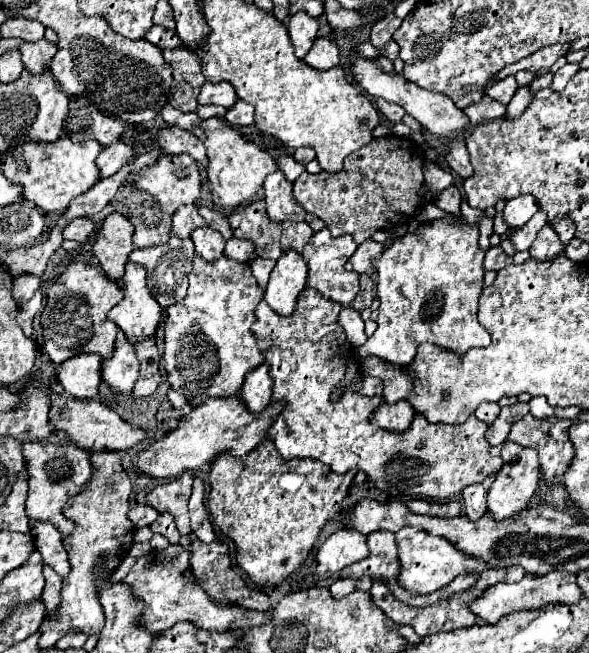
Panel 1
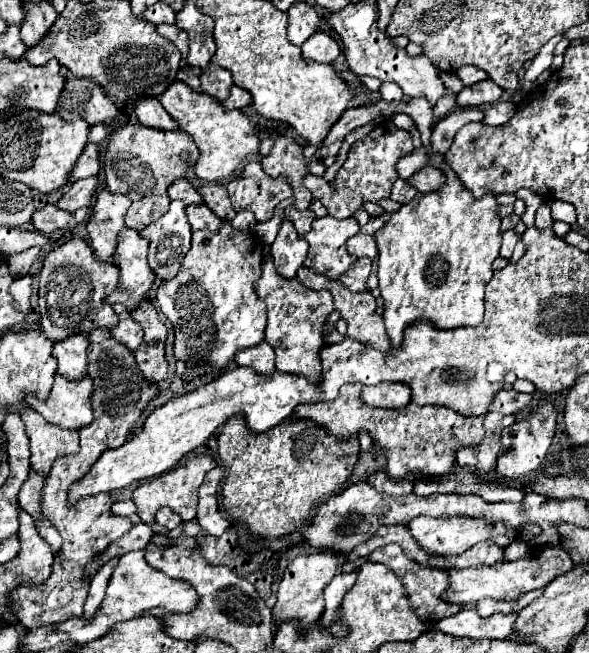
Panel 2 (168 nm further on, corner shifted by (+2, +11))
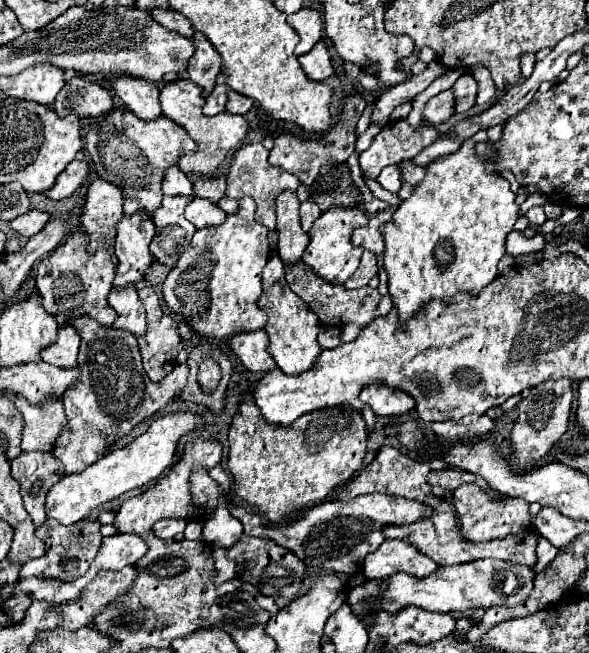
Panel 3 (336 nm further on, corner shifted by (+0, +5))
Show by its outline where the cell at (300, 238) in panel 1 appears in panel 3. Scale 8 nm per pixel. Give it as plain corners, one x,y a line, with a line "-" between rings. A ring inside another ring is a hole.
306,200
306,202
302,202
302,206
300,206
300,220
302,220
302,228
304,230
310,230
310,226
314,224
314,220
320,216
320,208
318,208
318,204
314,204
312,200

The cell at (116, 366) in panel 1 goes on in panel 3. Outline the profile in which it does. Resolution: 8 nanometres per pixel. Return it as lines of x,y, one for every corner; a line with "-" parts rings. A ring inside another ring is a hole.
136,286
112,288
110,294
108,294
108,304
118,314
118,318
114,322
114,328
128,330
136,338
146,334
146,314
144,314
144,306
138,298
138,288

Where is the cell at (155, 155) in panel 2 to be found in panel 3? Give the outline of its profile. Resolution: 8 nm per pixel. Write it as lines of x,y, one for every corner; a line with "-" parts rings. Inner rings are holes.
114,108
110,114
94,118
86,132
86,150
94,164
96,174
122,188
124,214
132,216
140,208
152,214
162,202
162,178
168,166
178,164
184,152
196,150
196,144
188,138
186,130
162,116
154,122
138,118
130,110

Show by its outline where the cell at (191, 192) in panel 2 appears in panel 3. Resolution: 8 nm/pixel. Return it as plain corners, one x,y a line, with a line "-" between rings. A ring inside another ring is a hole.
170,166
170,170
166,170
164,174
164,194
168,196
182,196
182,194
194,194
194,188
192,188
192,182
188,180
186,174
182,174
178,170
178,166

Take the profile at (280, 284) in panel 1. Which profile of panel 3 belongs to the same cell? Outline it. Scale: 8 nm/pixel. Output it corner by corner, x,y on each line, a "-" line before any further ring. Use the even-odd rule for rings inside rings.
284,190
276,198
276,214
278,214
278,252
282,262
298,262
310,242
310,236
302,230
300,224
300,202
296,192

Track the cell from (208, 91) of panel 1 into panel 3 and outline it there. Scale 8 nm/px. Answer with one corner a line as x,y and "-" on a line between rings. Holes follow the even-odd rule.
220,74
220,76
216,78
216,86
214,86
212,94
206,98
206,104
204,104
204,114
206,114
206,116
216,116
216,114
224,112
226,92
228,92
226,78
224,78
224,74

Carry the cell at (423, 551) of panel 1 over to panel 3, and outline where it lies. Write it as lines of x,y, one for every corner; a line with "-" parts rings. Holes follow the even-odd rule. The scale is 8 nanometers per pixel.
462,484
454,492
454,506
458,510
462,534
472,542
488,542
494,538
506,538
508,534
519,534
530,528
530,504
520,498
492,498
486,490
476,484

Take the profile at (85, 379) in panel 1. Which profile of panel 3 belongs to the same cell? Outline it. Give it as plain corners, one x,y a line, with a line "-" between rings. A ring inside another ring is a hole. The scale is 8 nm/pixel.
60,326
56,342
46,346
46,350
42,350
42,360
52,366
72,368
76,366
78,346
80,346
80,336
76,334
76,330
72,326

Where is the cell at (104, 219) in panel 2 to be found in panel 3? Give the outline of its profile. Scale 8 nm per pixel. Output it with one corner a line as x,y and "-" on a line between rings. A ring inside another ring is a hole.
96,178
88,186
80,222
90,238
90,252
94,252
98,246
108,246
114,242
116,224
124,216
122,202
122,190
102,178

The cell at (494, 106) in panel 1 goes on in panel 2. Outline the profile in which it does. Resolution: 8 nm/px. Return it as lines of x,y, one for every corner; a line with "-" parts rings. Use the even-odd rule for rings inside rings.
490,78
476,82
472,86
464,86
462,92
456,96
456,104
462,108
480,108
480,106
490,106
500,100
502,88
496,86

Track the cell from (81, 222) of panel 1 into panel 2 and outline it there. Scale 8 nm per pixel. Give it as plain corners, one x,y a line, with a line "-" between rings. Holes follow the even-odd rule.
46,204
46,208
38,210
34,216
32,216
32,224
38,232
44,232
44,234
50,234
54,230
64,230
70,226
74,214
72,212
64,212
52,204

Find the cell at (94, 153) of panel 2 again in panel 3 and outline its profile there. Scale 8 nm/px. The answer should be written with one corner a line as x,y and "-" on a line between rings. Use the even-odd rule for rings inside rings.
74,160
58,176
58,182
50,190
46,190
46,196
52,200
64,200
72,196
86,182
86,178
88,178
88,164

